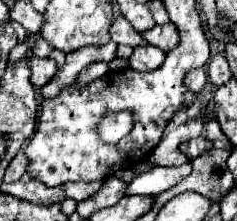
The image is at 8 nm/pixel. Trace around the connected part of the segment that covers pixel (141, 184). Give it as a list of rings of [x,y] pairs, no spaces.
[[[187,161],[185,165],[179,167],[155,167],[149,173],[139,173],[127,183],[125,195],[143,195],[143,197],[155,197],[163,193],[165,189],[177,185],[185,175],[189,175],[191,163]]]

